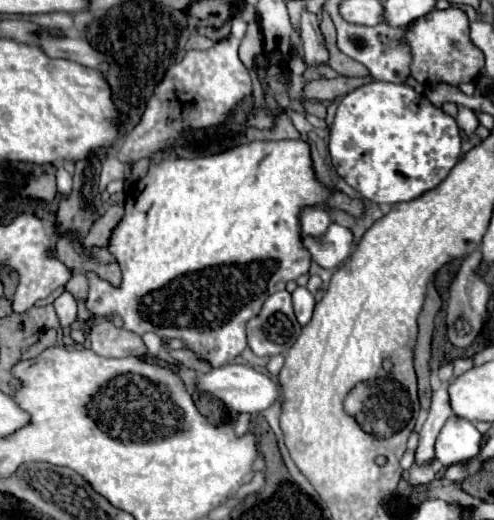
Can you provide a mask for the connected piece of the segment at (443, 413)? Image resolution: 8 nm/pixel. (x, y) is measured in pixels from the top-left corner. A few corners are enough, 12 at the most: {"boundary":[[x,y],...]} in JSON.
{"boundary":[[447,382],[433,392],[415,464],[435,458],[435,438],[451,416]]}

